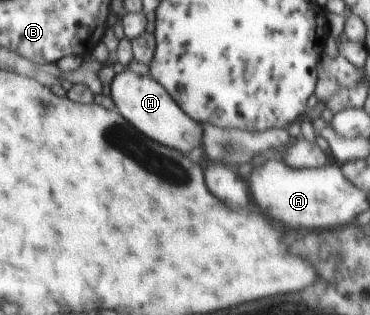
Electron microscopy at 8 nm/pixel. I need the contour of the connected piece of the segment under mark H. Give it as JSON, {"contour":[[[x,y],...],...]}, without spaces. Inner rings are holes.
{"contour":[[[119,68],[110,83],[109,95],[119,112],[150,139],[182,153],[190,153],[204,145],[204,127],[174,101],[172,94],[157,78]]]}

